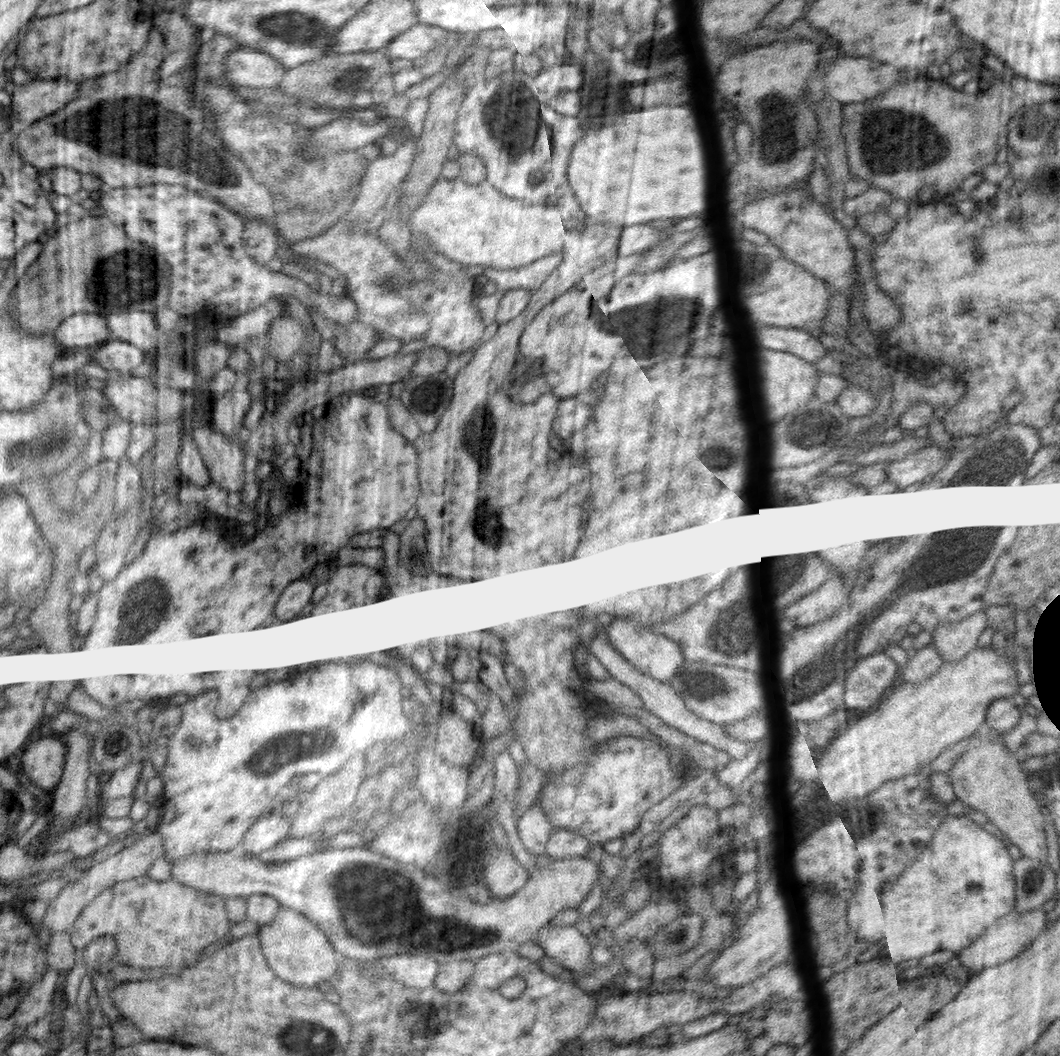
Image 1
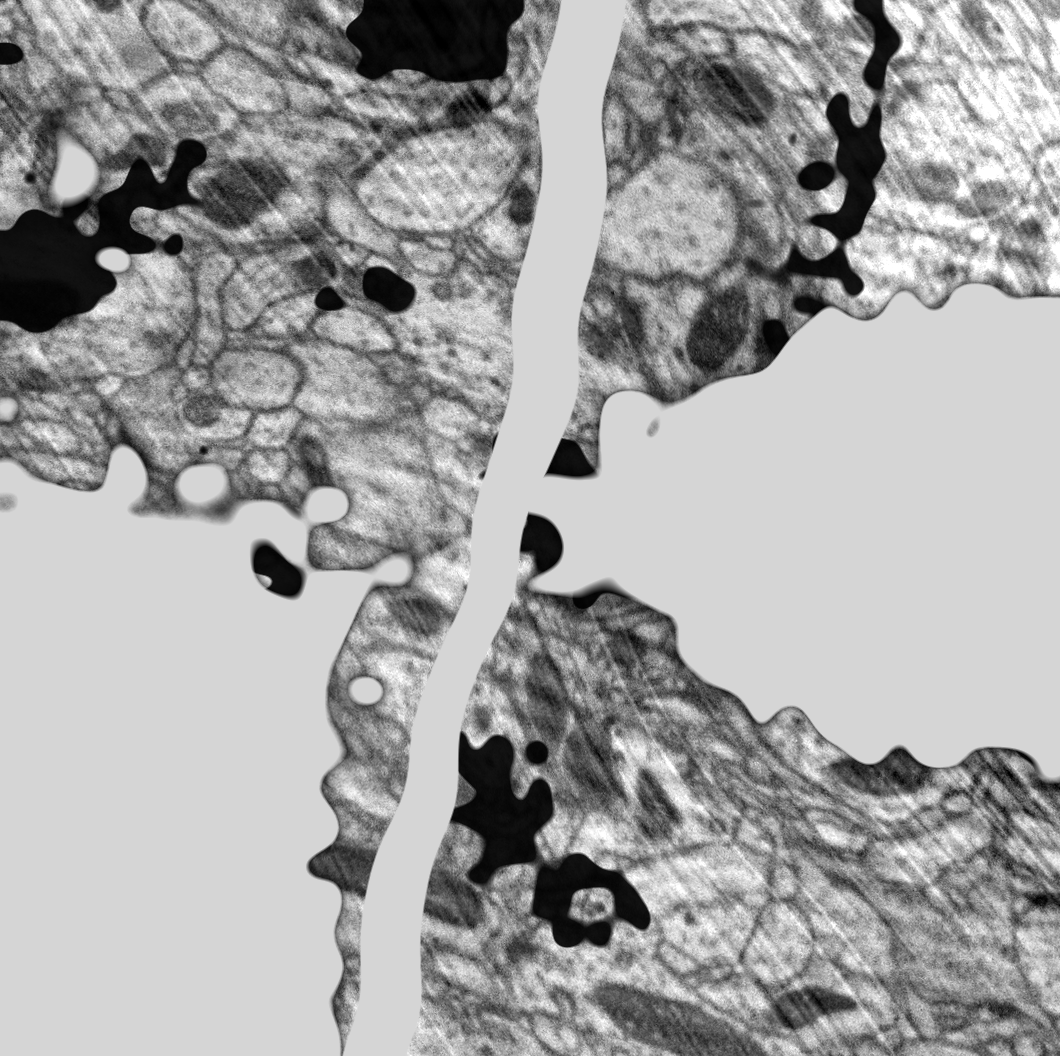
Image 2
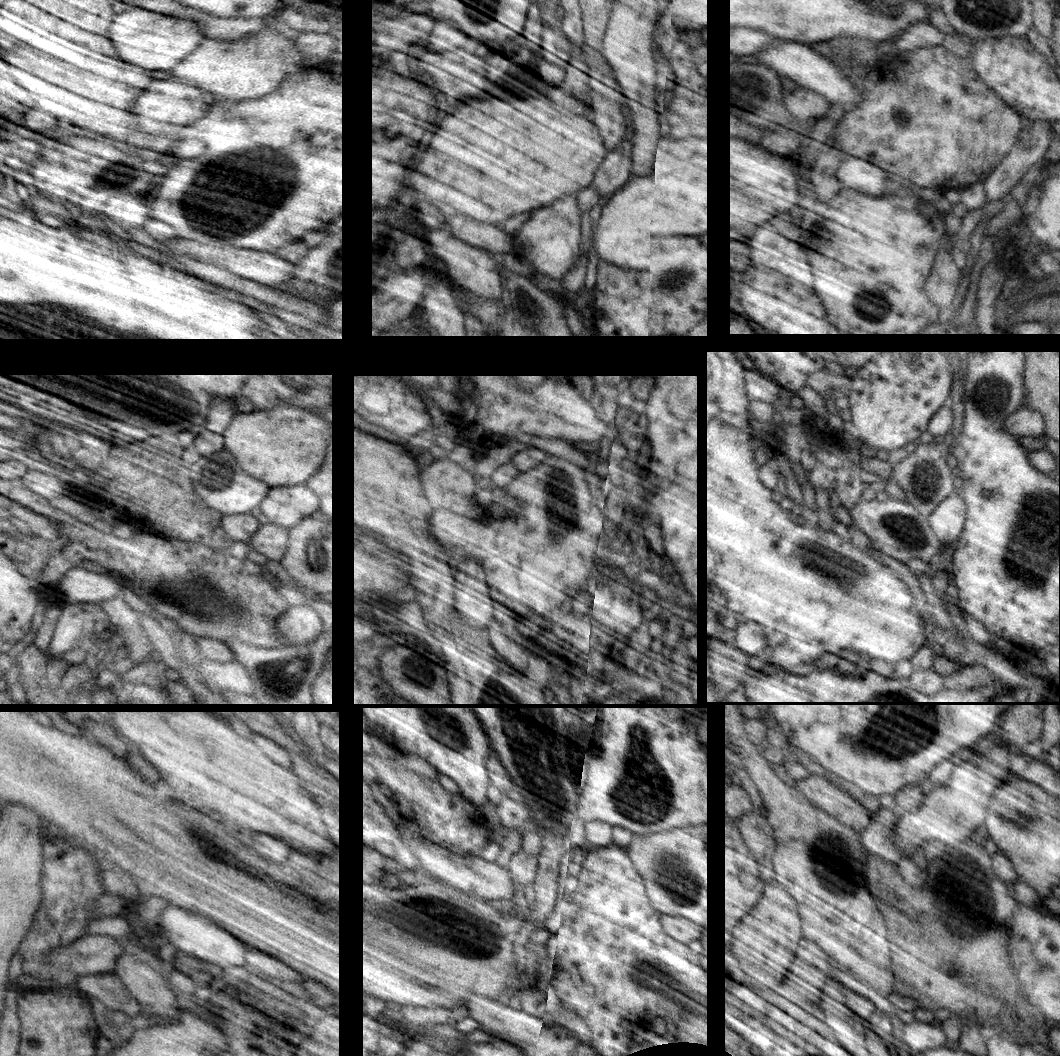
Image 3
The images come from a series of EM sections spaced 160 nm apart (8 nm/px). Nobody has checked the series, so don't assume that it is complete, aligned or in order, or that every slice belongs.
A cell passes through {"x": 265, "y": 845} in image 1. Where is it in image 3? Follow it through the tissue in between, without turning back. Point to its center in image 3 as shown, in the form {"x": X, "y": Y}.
{"x": 821, "y": 793}

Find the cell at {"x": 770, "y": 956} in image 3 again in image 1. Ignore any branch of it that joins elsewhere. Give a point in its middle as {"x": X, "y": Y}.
{"x": 298, "y": 953}

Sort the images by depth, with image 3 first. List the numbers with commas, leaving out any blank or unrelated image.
3, 2, 1

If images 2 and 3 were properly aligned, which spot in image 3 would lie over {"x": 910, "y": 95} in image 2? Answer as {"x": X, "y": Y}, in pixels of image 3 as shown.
{"x": 901, "y": 61}

